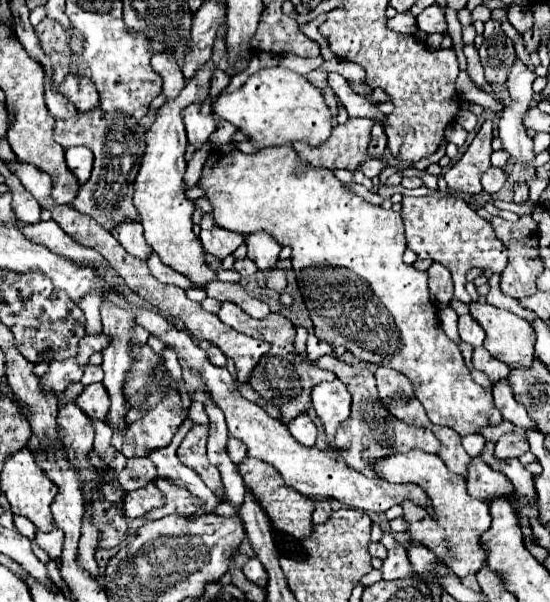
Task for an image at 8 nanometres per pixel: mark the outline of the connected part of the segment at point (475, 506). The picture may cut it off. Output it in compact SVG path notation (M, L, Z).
M410 451L404 455L390 455L382 461L376 461L376 473L386 477L392 483L414 483L420 485L426 495L432 499L436 507L436 519L432 519L424 507L416 507L412 501L402 503L404 519L410 529L406 535L410 541L424 543L432 549L442 563L446 563L458 577L466 577L468 573L478 573L486 563L486 551L482 547L482 533L490 529L490 511L484 501L478 501L468 495L466 481L460 475L452 475L444 461L438 455L428 455L424 451Z

